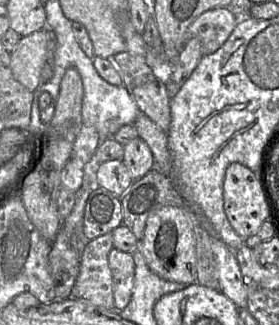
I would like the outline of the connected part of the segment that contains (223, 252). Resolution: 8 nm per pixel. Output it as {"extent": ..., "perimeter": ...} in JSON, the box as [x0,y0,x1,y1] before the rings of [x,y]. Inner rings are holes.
{"extent":[211,237,248,309],"perimeter":[[[211,237],[211,248],[218,271],[220,291],[238,309],[246,309],[248,291],[243,282],[235,251],[229,248],[220,238],[213,237]]]}

